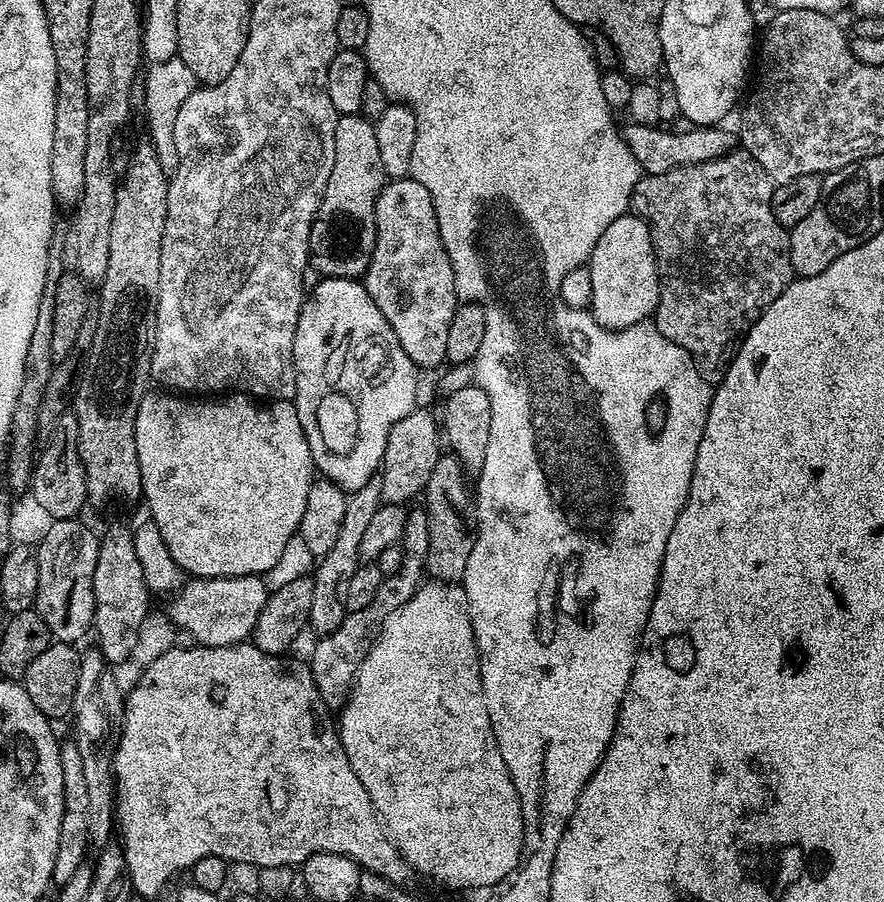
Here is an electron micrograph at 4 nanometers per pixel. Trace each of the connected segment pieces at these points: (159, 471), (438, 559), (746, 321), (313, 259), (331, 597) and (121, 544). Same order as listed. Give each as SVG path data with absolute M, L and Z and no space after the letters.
M154 392L144 395L138 406L138 418L134 422L134 442L140 467L142 500L148 503L147 515L159 526L170 554L178 562L178 566L192 578L267 573L268 568L274 566L274 562L278 562L282 550L286 550L286 542L290 542L290 538L299 533L302 514L306 514L306 498L310 494L310 486L314 479L312 454L306 434L302 430L302 422L298 422L295 403L287 400L257 402L247 394L224 394L219 398L189 398L184 394Z
M442 454L430 470L430 478L426 489L428 496L428 568L437 580L456 582L466 570L470 550L474 550L476 529L469 522L474 516L474 500L468 497L468 480L466 469L459 456Z
M733 150L726 156L719 156L716 160L684 164L681 168L675 168L666 174L641 175L632 191L631 211L635 215L641 216L650 225L652 242L656 246L656 265L660 268L660 305L656 307L654 323L667 340L682 346L691 354L693 362L704 375L704 379L713 386L723 380L729 364L732 363L732 357L738 351L740 341L752 329L753 322L763 314L765 308L770 306L770 302L774 302L774 298L778 298L778 294L782 294L782 290L786 290L786 286L791 284L794 279L790 250L788 249L788 232L778 222L778 218L774 218L774 210L772 209L773 187L773 180L764 173L760 163L749 152Z
M363 114L340 116L334 130L334 170L330 170L330 182L316 211L316 221L312 224L308 243L311 267L317 268L321 272L319 274L321 277L360 278L367 272L372 261L372 251L376 245L376 203L385 183L382 157L378 154L378 134L375 123Z
M376 478L372 479L366 486L362 486L362 490L348 496L346 518L342 518L342 534L338 534L338 542L334 542L334 546L330 546L328 553L319 557L318 565L314 570L314 603L310 605L308 623L311 631L316 631L317 637L328 635L345 618L346 604L342 599L342 578L347 578L356 571L360 560L362 534L366 534L374 514L378 514L381 503L380 481Z
M112 524L108 533L103 533L100 549L98 550L98 566L94 566L94 602L96 603L96 618L94 621L94 637L100 645L98 651L105 661L113 665L122 663L134 650L134 644L138 639L139 627L142 620L150 611L148 596L150 589L142 572L142 562L138 560L138 554L132 545L133 529L124 524Z

